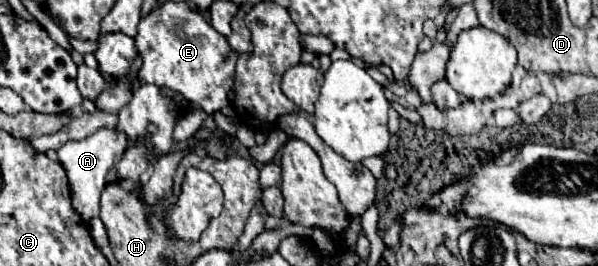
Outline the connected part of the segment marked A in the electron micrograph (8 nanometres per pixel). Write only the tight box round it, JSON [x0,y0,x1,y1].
[57,129,129,221]

